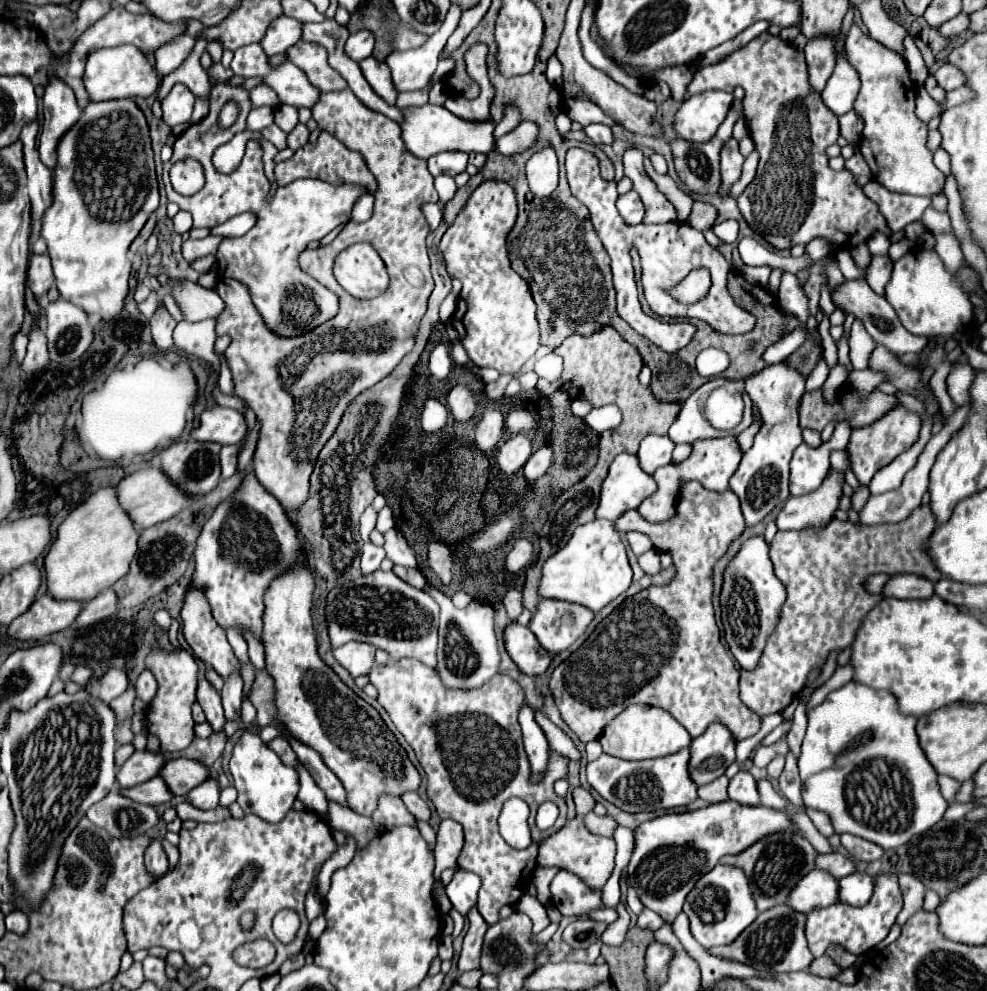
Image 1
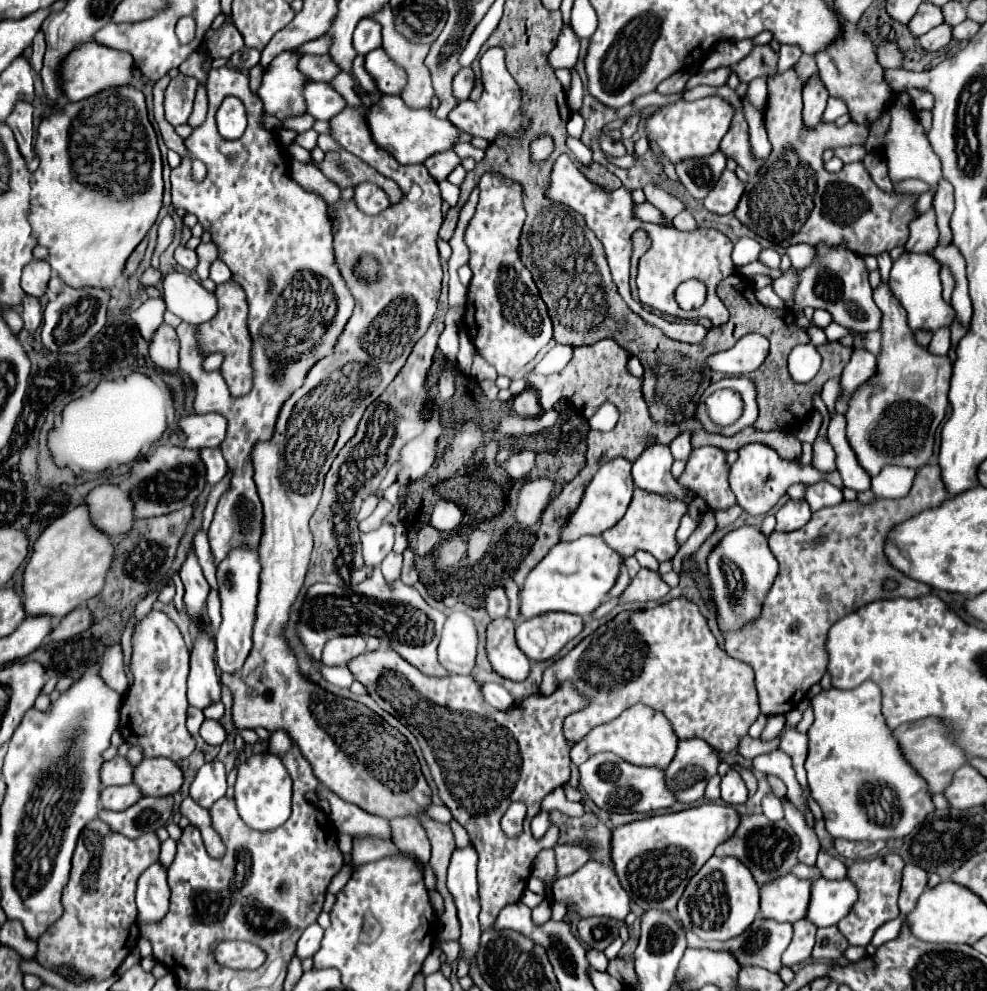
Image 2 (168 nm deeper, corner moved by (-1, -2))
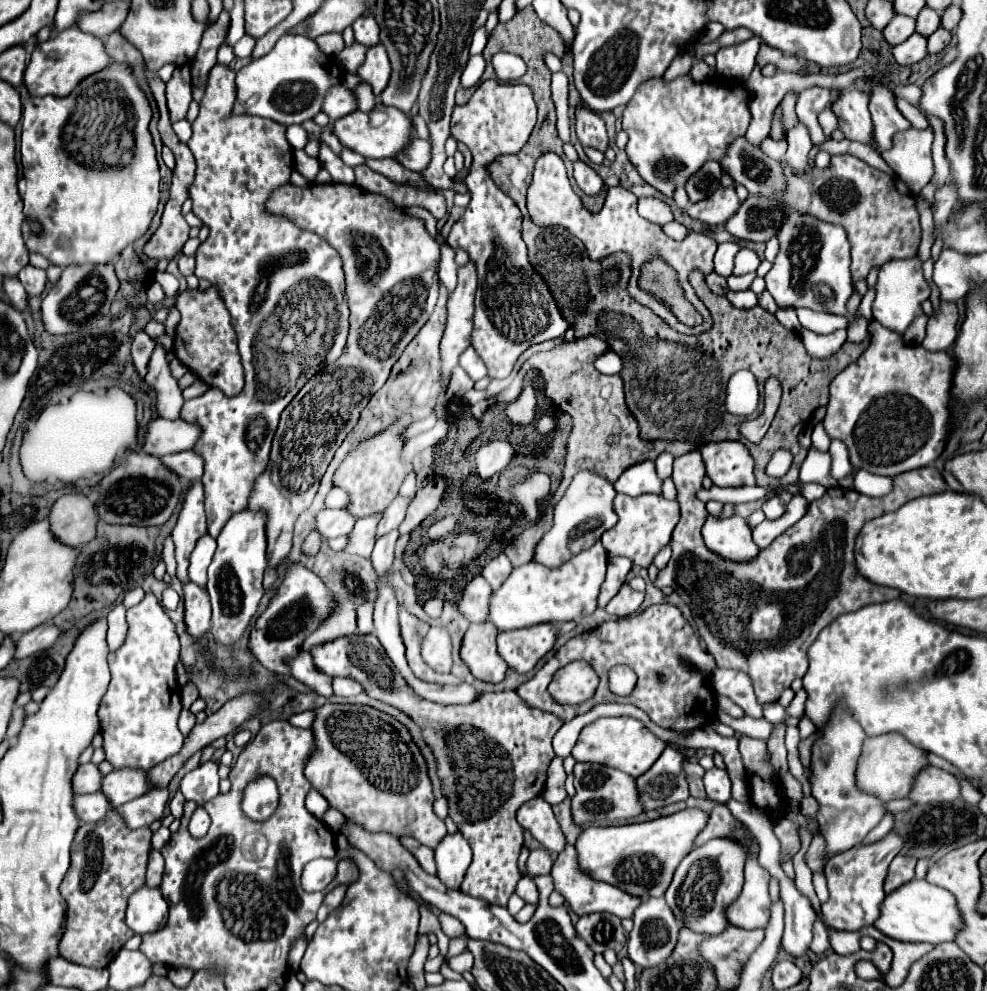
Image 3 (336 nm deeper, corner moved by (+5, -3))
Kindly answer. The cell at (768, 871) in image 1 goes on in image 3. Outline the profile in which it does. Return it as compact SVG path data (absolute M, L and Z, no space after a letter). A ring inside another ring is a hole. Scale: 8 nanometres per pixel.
M716 804L708 812L708 824L700 832L700 836L696 836L696 846L704 844L712 838L720 838L720 836L728 836L728 838L746 842L746 846L750 846L750 840L746 840L746 836L744 836L742 824L730 814L730 810L724 804Z

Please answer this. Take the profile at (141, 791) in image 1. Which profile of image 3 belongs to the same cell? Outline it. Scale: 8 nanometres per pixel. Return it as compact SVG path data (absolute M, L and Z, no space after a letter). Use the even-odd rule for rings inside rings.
M94 792L94 794L84 794L84 796L74 796L74 804L76 808L76 816L80 816L80 824L88 824L88 822L98 822L106 816L106 812L112 808L108 804L108 800L104 798L102 792Z

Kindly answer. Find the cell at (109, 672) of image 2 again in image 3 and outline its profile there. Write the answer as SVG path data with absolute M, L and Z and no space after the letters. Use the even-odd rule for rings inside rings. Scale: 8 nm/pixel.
M116 604L114 610L108 614L108 646L110 650L120 648L120 644L124 644L124 636L128 632L128 624L126 624L126 608L124 604Z

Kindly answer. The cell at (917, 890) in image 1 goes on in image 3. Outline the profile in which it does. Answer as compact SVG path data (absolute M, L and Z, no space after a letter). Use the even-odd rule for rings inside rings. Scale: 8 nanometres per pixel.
M896 856L888 868L888 876L884 882L884 892L890 894L894 892L898 886L910 882L914 878L914 866L916 866L916 858L914 856Z

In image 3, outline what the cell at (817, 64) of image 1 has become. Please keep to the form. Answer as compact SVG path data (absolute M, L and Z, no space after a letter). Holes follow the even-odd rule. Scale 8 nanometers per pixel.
M798 122L798 126L792 128L786 134L786 140L788 140L788 152L784 154L784 162L794 172L804 172L810 166L808 152L812 148L812 142L810 142L810 136L808 136L806 126L802 122Z

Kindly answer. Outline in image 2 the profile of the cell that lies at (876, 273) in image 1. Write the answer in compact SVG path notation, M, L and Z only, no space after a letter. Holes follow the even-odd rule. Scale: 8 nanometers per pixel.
M880 283L874 289L874 301L884 315L878 371L852 395L846 413L848 443L870 477L876 477L884 465L906 465L914 469L926 465L932 457L934 433L946 415L948 383L952 375L948 357L930 355L926 347L914 341L906 323L906 311L898 299L894 299L888 283Z

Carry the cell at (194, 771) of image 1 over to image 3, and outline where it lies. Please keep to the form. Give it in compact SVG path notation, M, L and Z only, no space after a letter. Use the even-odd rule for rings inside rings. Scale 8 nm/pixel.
M114 770L104 776L104 784L100 792L108 798L108 802L118 808L120 804L126 804L150 790L150 784L146 782L144 770Z

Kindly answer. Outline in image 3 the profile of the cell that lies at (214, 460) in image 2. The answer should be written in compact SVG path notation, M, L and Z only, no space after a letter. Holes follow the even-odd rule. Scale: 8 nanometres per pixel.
M192 450L168 454L162 460L166 468L172 468L172 472L176 472L180 478L186 478L190 482L200 480L204 474L204 460Z

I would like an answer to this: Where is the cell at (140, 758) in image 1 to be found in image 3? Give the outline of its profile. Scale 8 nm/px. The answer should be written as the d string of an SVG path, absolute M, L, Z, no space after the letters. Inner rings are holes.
M82 764L76 770L76 776L72 780L72 790L76 794L90 794L90 792L98 792L100 790L100 782L102 782L102 774L98 770L96 764Z

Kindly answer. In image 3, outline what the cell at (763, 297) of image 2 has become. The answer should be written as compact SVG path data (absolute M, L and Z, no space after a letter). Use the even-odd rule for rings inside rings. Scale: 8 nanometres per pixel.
M742 290L742 292L728 292L726 294L728 302L736 308L754 308L756 306L756 294L752 290Z

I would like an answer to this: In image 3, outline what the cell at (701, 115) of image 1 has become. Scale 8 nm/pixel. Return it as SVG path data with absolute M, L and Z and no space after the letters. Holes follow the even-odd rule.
M678 76L672 82L666 82L664 78L652 78L644 82L640 90L636 90L636 96L632 96L622 112L622 130L628 134L628 160L634 164L644 182L672 198L674 190L688 182L688 176L698 172L708 160L720 162L732 140L746 134L750 124L748 102L750 96L746 84L732 84L724 78L720 78L720 84L710 80L694 82L690 76Z

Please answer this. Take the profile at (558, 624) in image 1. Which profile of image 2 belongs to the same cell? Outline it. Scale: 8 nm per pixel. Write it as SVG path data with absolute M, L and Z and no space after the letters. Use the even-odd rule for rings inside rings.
M546 613L526 619L516 627L518 647L532 661L554 657L568 641L584 629L584 619L570 613Z

